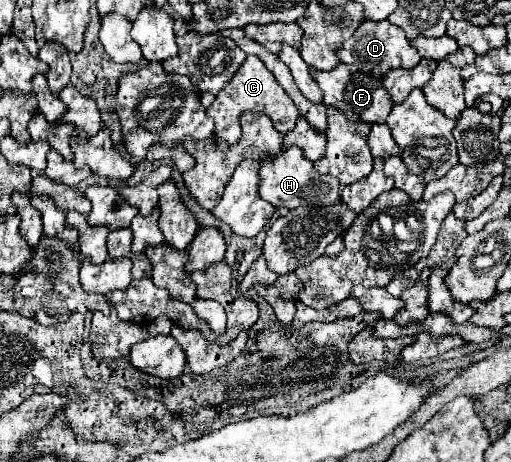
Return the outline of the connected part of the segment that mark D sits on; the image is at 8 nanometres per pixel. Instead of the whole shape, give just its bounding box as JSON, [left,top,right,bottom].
[338,21,420,77]

